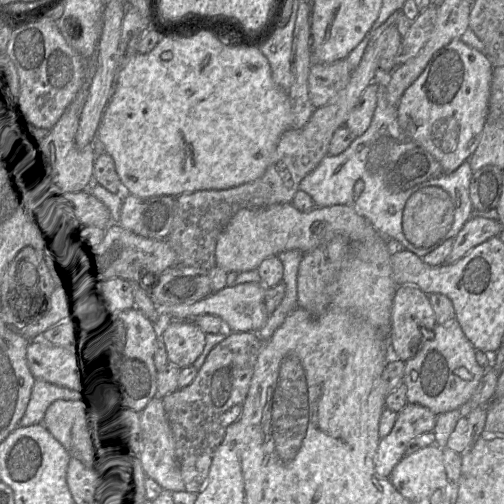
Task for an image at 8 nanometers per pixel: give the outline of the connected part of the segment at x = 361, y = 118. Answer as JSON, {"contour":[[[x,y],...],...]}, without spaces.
{"contour":[[[372,82],[360,96],[357,104],[350,112],[345,127],[357,138],[365,133],[371,124],[377,106],[379,82]]]}

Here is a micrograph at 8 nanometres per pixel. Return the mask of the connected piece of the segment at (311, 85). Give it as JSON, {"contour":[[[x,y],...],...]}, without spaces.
{"contour":[[[346,59],[329,64],[313,63],[308,77],[309,98],[315,109],[325,106],[346,87],[351,76]]]}

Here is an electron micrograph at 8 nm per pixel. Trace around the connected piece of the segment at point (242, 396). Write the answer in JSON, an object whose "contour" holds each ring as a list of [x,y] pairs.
{"contour":[[[229,333],[224,341],[210,351],[191,384],[162,398],[174,438],[175,456],[185,484],[184,491],[197,494],[205,486],[213,455],[221,444],[227,427],[235,423],[242,414],[261,346],[262,342],[256,333]]]}

